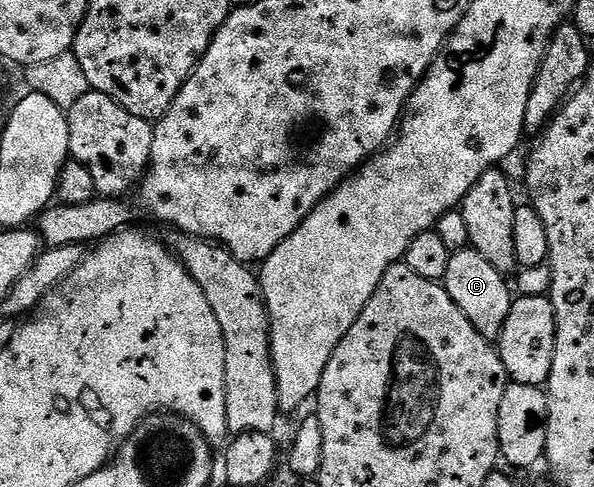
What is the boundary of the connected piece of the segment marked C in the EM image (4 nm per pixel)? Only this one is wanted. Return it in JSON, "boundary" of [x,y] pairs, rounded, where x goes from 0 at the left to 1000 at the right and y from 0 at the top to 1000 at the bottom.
{"boundary":[[[795,507],[779,509],[776,517],[763,517],[754,528],[751,563],[746,571],[747,593],[751,604],[785,645],[791,669],[805,686],[815,690],[816,698],[828,702],[840,692],[845,669],[852,661],[852,645],[859,645],[859,628],[865,614],[864,593],[848,577],[850,567],[840,552],[825,546],[818,530],[795,511]]]}

